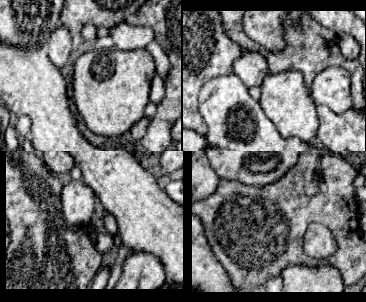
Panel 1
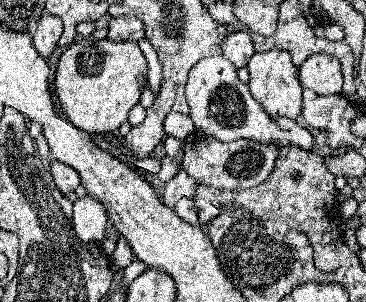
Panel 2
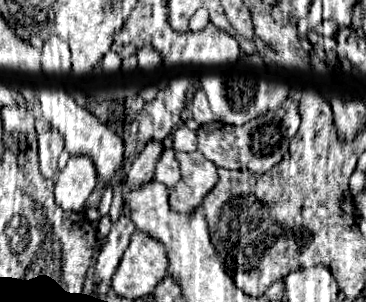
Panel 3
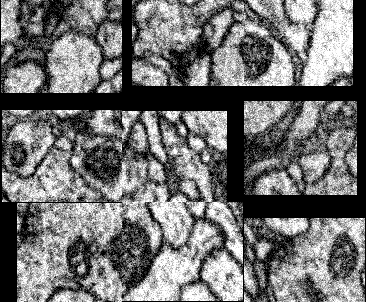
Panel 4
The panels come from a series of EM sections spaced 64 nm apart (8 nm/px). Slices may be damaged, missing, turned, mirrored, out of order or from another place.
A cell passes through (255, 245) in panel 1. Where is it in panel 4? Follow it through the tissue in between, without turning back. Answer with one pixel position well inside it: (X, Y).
(74, 217)

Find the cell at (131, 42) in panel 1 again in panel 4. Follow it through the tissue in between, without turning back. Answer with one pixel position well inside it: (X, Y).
(216, 27)

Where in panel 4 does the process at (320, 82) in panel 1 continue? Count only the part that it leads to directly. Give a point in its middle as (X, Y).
(21, 80)

